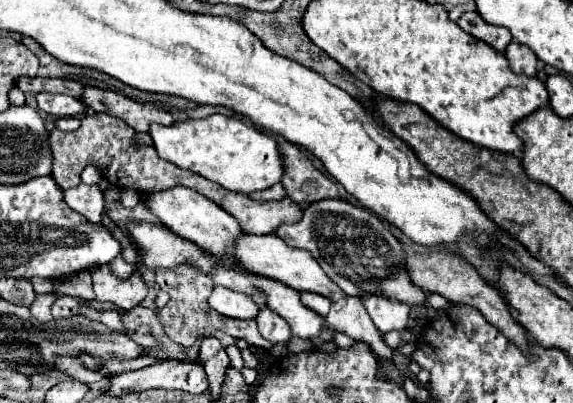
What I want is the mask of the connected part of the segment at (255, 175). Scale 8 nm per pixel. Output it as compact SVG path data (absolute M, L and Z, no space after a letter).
M211 115L205 119L175 121L169 127L153 123L149 127L149 135L161 159L215 181L235 193L249 195L253 191L267 189L269 185L279 183L283 173L277 143L269 135L253 129L253 125L241 117L231 119L225 115Z

